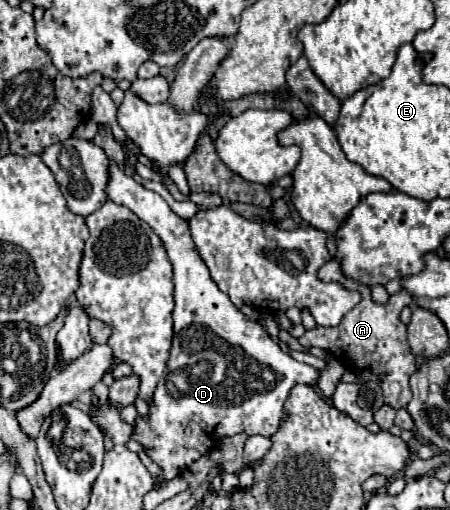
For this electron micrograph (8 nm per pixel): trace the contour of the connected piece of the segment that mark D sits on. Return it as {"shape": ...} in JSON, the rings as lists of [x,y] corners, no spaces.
{"shape":[[[114,162],[110,164],[108,198],[116,204],[130,208],[140,220],[150,224],[150,228],[164,242],[168,258],[174,266],[174,340],[166,364],[166,374],[162,374],[156,384],[148,414],[136,416],[136,422],[132,424],[132,440],[140,442],[148,458],[162,470],[162,482],[154,482],[154,490],[162,490],[192,462],[216,450],[216,444],[228,436],[246,432],[248,436],[260,434],[264,438],[272,438],[278,432],[282,418],[286,416],[284,402],[288,400],[290,390],[298,384],[316,386],[320,380],[320,370],[310,364],[296,362],[294,358],[284,354],[258,322],[248,320],[236,306],[232,306],[230,298],[218,290],[208,274],[208,268],[196,254],[184,218],[176,216],[160,194],[144,188],[134,178],[126,176]]]}

